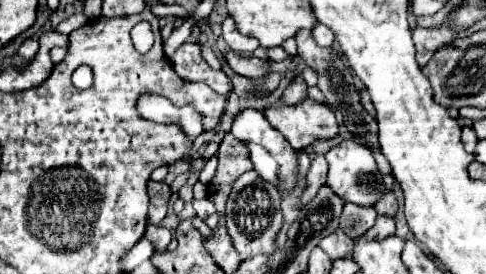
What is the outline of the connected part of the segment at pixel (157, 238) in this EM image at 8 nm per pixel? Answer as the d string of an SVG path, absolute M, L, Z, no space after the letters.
M147 225L145 237L151 241L153 253L165 253L165 251L167 251L167 245L171 243L171 233L169 233L169 229L159 227L159 225Z

